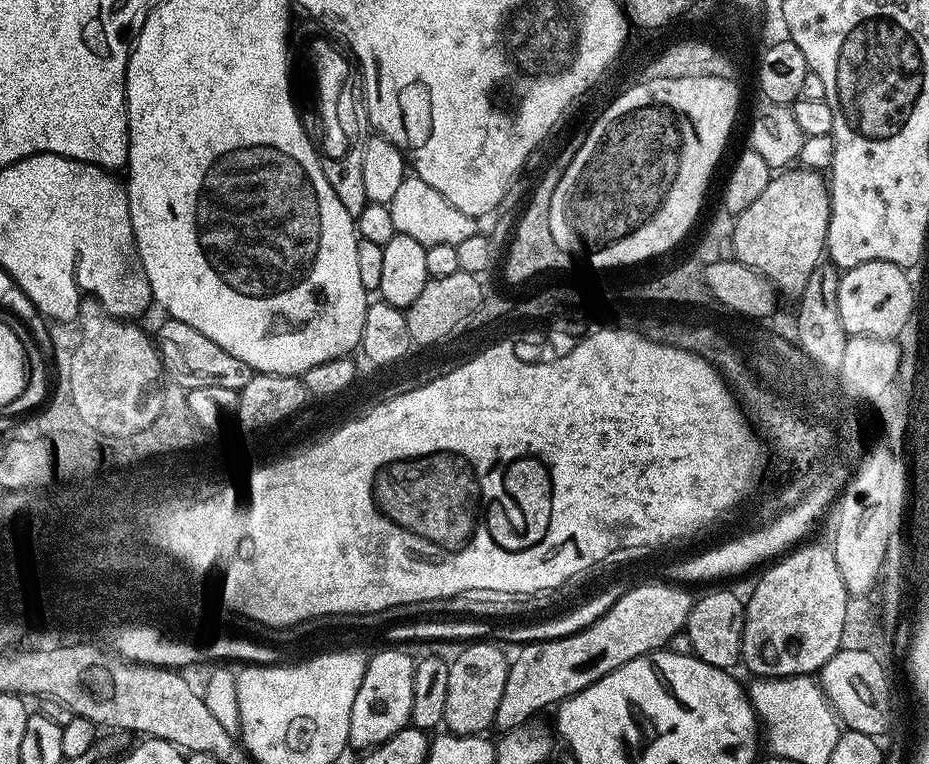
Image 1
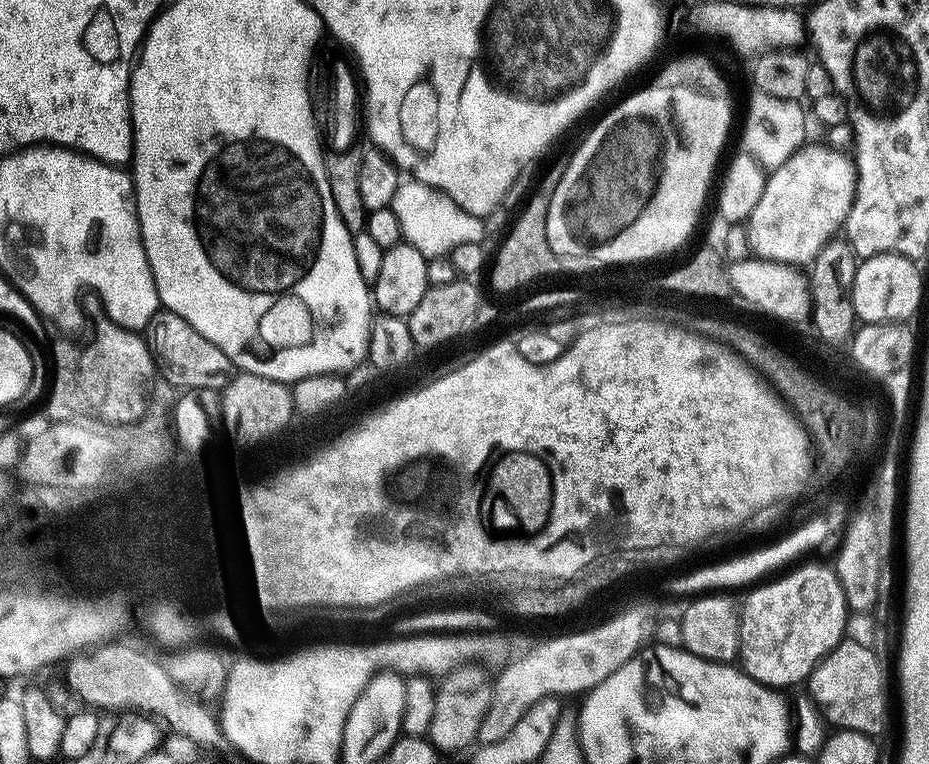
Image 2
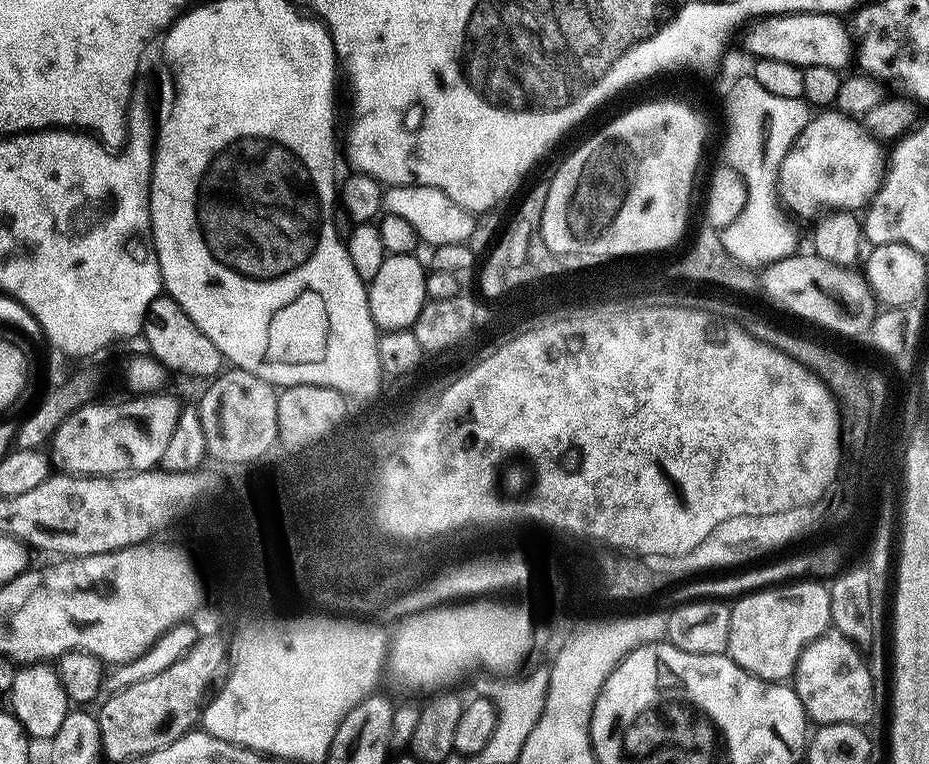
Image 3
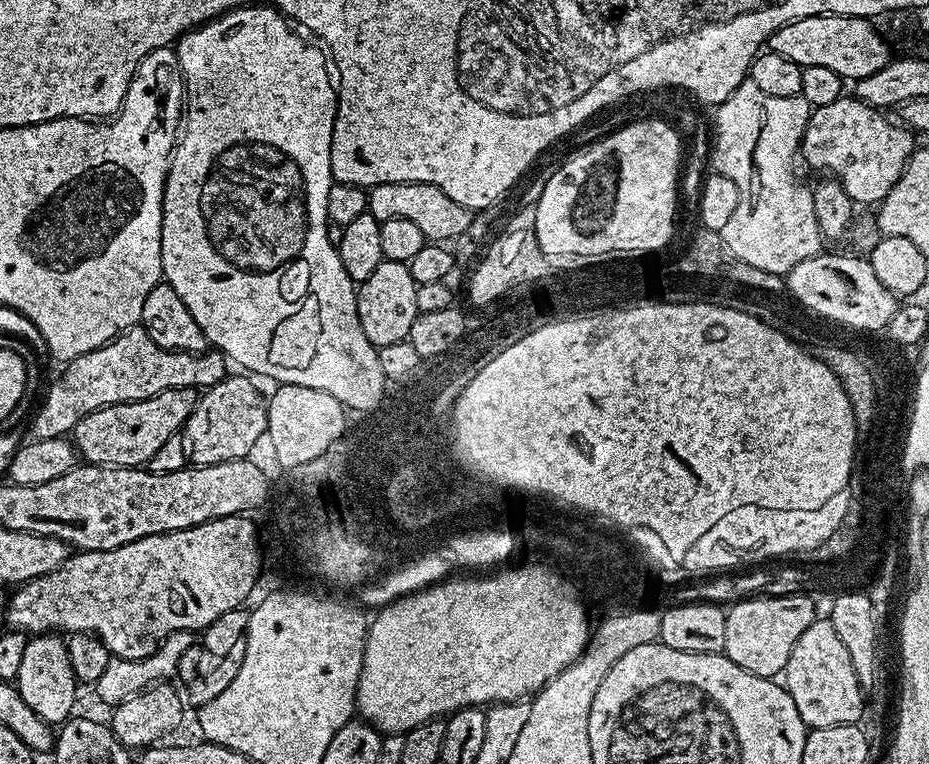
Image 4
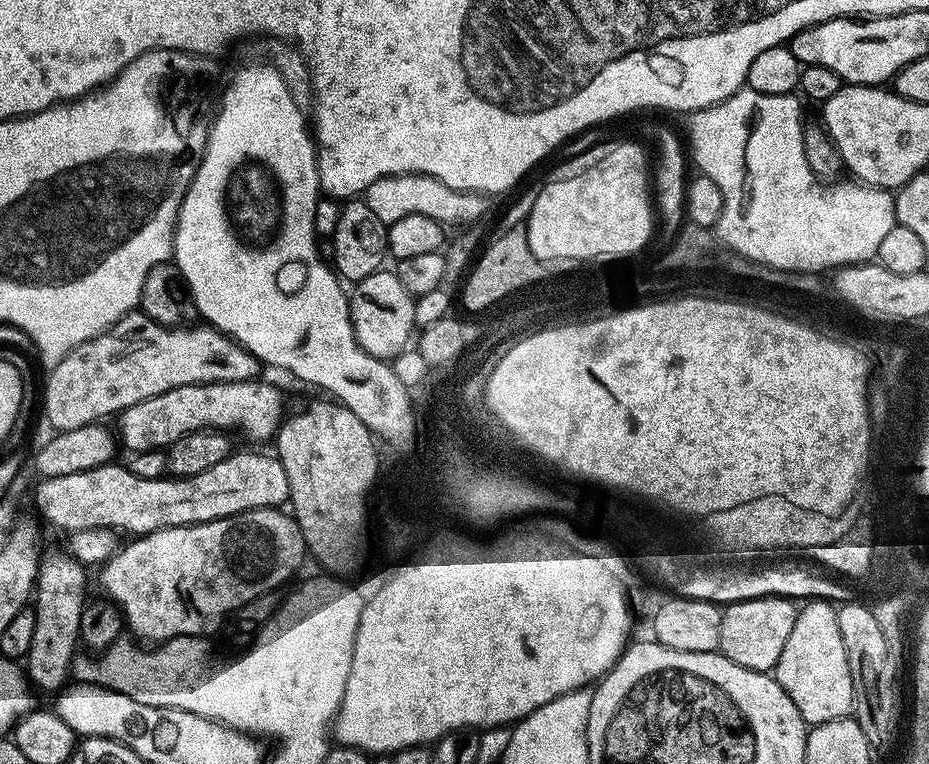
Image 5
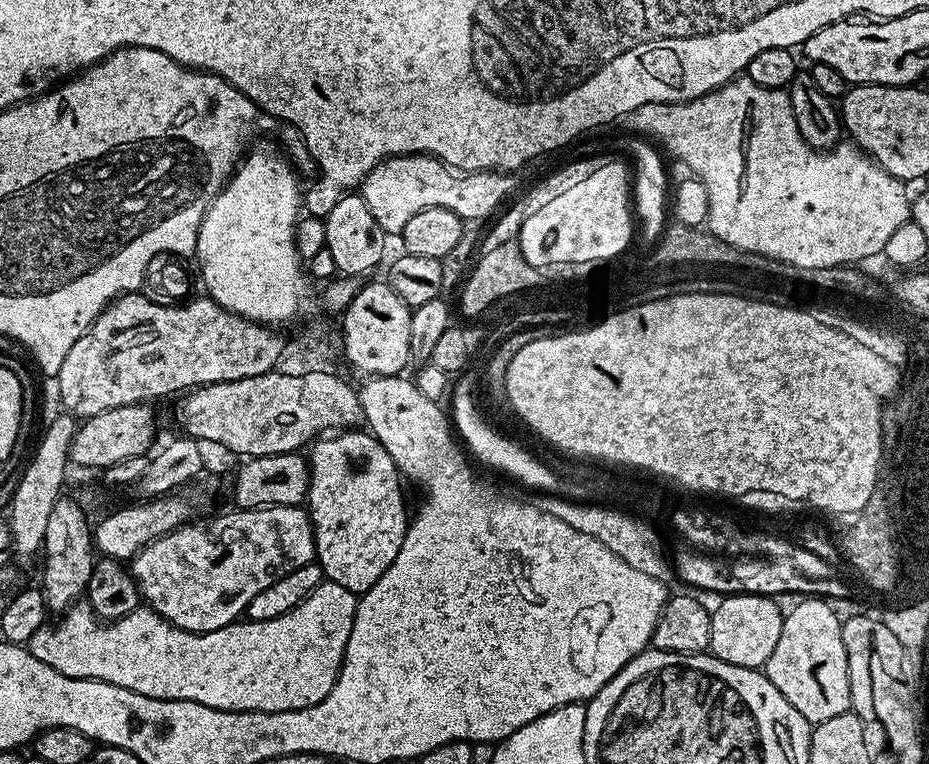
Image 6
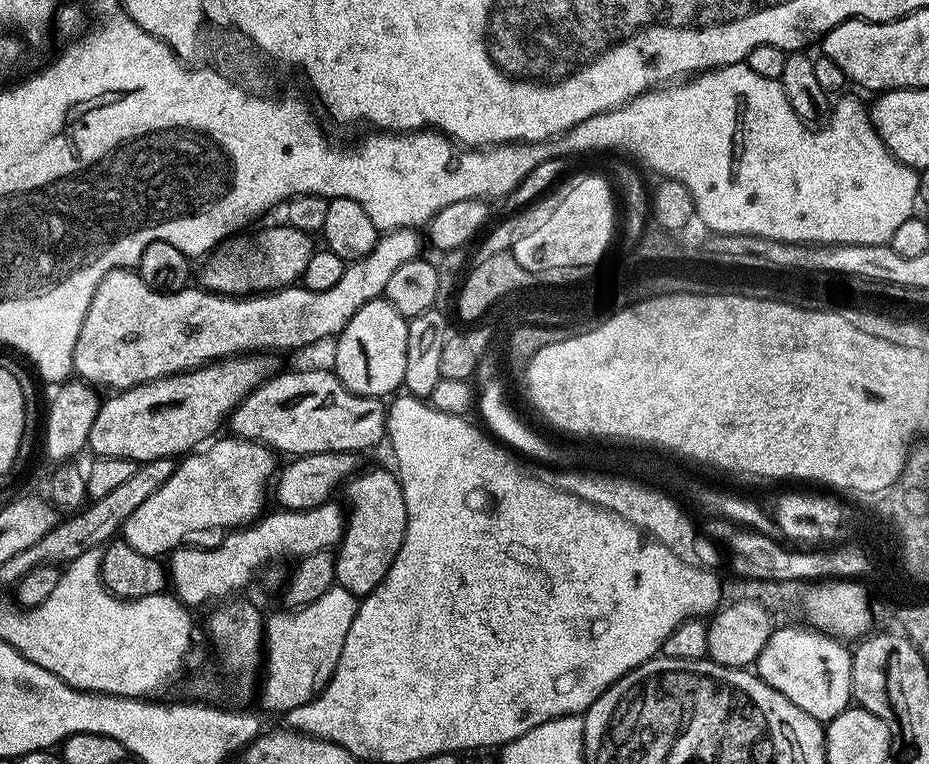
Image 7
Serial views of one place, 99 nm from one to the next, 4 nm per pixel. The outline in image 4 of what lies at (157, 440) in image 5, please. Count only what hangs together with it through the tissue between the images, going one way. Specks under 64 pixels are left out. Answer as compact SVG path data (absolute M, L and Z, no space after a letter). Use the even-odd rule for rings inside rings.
M175 388L138 402L111 404L91 412L89 416L83 416L72 429L70 439L77 453L82 457L83 463L101 464L103 468L139 468L147 465L148 460L154 458L154 454L158 454L158 450L162 450L162 446L166 446L166 442L170 442L170 438L183 429L184 423L196 408L197 399L197 389Z

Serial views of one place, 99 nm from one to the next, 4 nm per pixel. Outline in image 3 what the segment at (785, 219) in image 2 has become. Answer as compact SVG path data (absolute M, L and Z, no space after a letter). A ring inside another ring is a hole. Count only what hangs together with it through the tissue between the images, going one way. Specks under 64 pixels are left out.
M824 110L813 115L800 129L800 136L792 142L792 149L779 164L778 196L783 207L796 216L812 216L816 208L824 210L860 210L880 189L886 171L886 156L880 153L881 141L868 135L859 119L845 116L839 110Z

